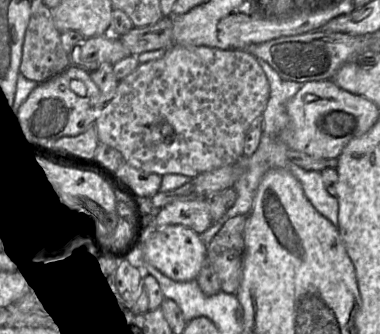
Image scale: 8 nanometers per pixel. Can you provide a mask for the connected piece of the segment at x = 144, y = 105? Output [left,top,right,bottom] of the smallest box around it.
[95,44,270,178]

